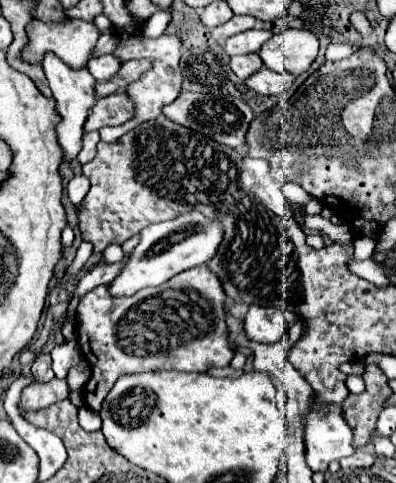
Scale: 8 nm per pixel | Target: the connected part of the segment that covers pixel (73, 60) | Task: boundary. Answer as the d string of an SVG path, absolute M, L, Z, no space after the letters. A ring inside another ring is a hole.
M66 18L66 22L40 22L40 20L34 20L32 24L26 26L26 34L28 34L28 44L20 52L24 62L40 64L44 60L44 54L52 52L74 70L80 70L88 64L88 60L92 58L94 46L100 38L100 32L92 22L78 20L78 18ZM34 32L38 32L38 36L34 36Z

